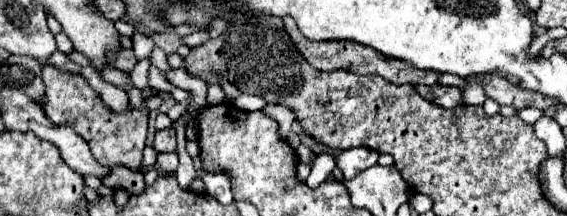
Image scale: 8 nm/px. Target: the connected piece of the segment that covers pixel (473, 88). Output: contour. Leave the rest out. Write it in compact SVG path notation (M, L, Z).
M472 82L468 88L464 88L464 102L466 104L482 104L486 100L484 86L480 82Z

